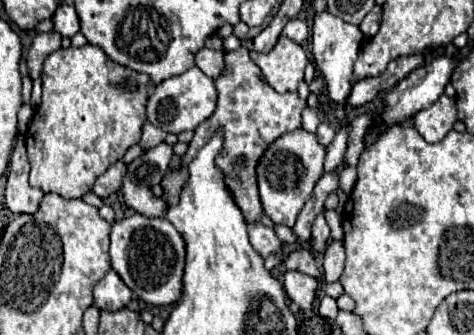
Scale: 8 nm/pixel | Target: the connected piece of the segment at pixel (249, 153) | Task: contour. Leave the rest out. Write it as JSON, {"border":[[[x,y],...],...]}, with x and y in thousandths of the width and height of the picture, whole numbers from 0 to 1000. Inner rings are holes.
{"border":[[[519,143],[477,155],[477,209],[456,239],[456,269],[460,269],[460,316],[451,340],[414,382],[397,454],[384,472],[384,490],[392,490],[392,478],[401,478],[401,466],[409,466],[409,454],[426,442],[426,430],[435,430],[435,418],[443,418],[443,406],[464,376],[473,376],[473,448],[468,466],[460,466],[460,501],[477,513],[477,549],[494,579],[498,609],[511,621],[519,663],[549,657],[553,609],[549,609],[544,549],[540,549],[540,490],[553,454],[586,406],[637,376],[633,334],[646,316],[646,304],[633,299],[624,275],[603,275],[603,281],[578,275],[578,263],[561,251],[549,203],[527,179]],[[519,239],[523,239],[523,263],[511,257]]]}

